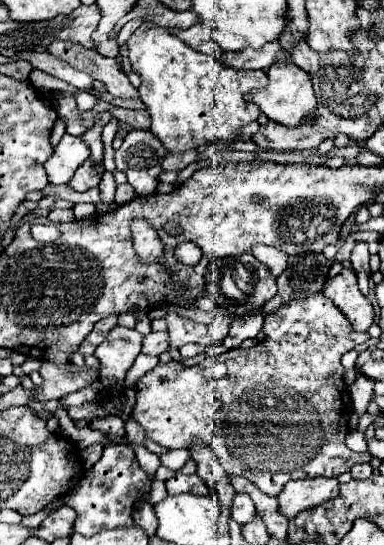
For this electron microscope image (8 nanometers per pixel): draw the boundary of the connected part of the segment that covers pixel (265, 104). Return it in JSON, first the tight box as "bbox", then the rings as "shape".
{"bbox":[246,60,316,126],"shape":[[[278,60],[270,68],[266,68],[268,76],[268,86],[262,90],[254,90],[246,94],[246,100],[254,102],[260,106],[260,110],[274,122],[286,124],[286,126],[298,126],[304,116],[312,116],[316,110],[316,96],[312,90],[312,78],[306,70],[300,66],[288,62],[288,60]]]}

